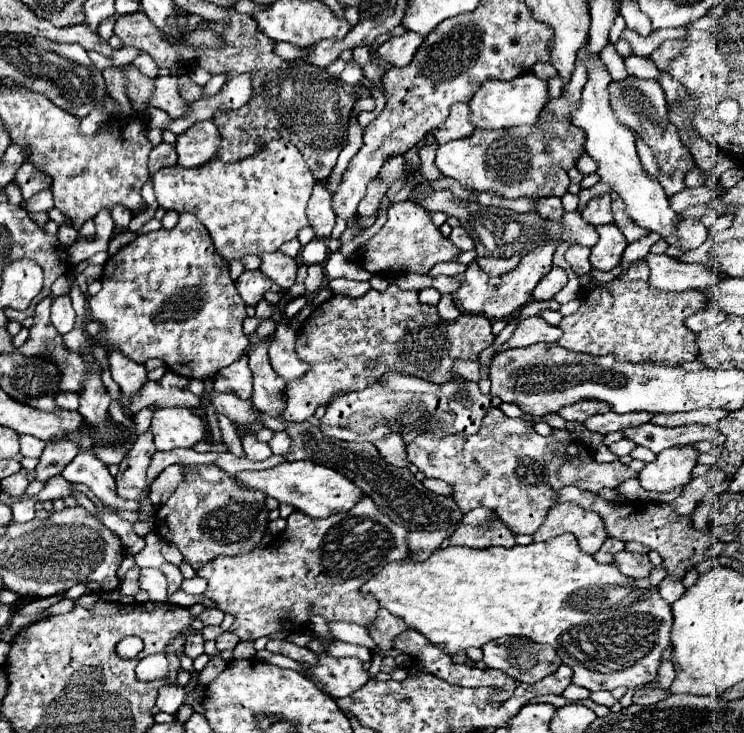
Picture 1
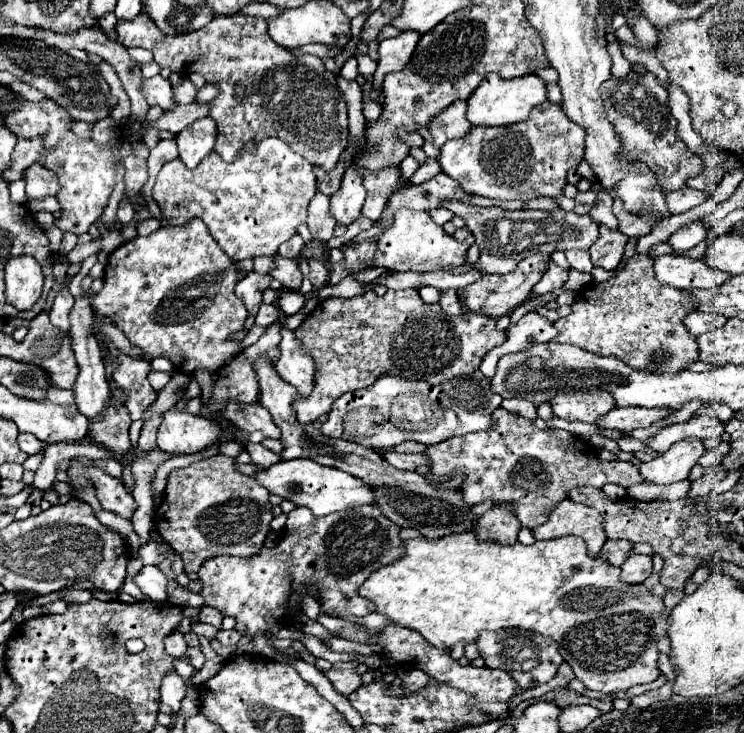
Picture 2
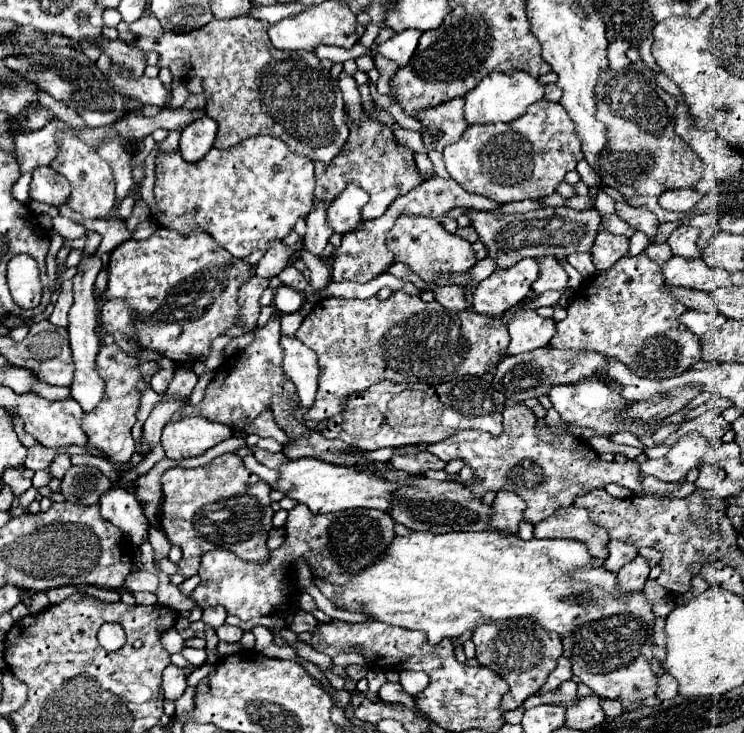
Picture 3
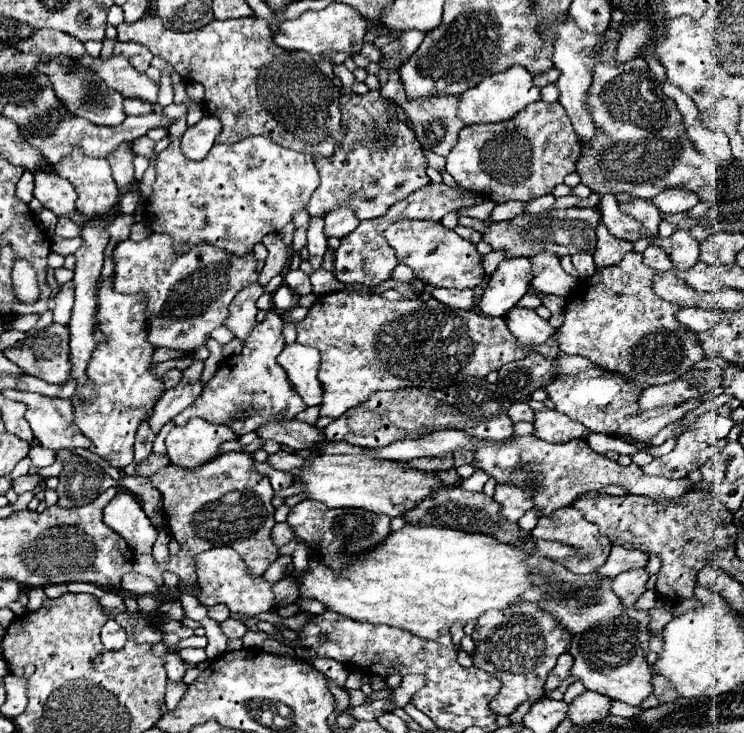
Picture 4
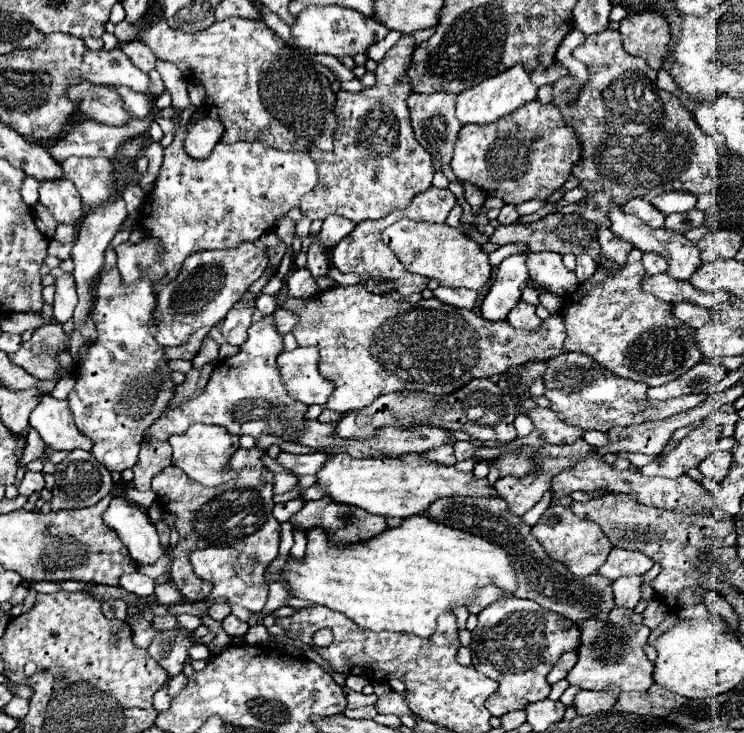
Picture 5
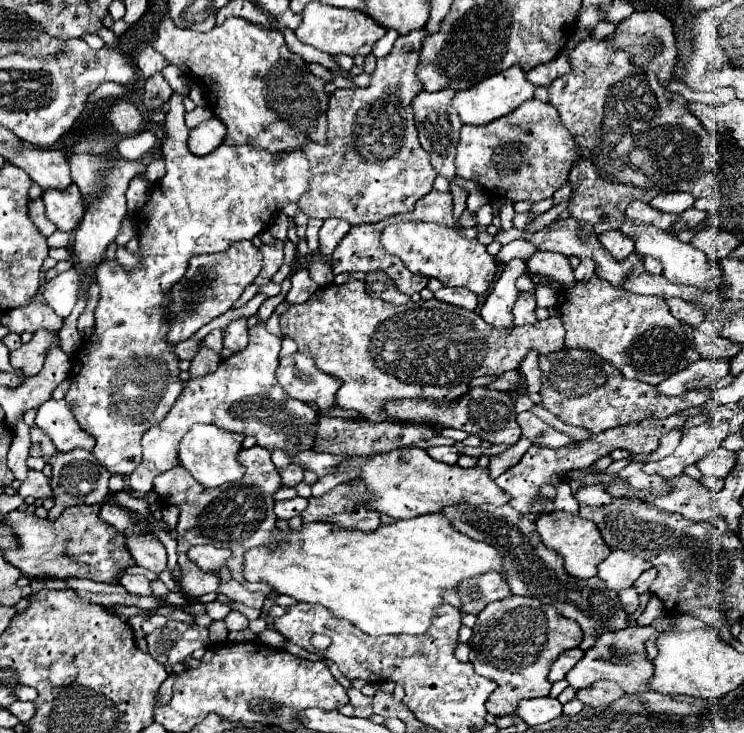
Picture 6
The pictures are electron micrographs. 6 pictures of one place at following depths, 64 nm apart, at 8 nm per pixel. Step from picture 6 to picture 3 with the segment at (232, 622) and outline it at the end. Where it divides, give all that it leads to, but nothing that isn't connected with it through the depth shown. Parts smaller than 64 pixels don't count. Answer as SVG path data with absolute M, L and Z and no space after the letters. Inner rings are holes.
M220 626L216 630L216 634L218 634L218 638L222 642L240 642L244 630L242 628L236 628L236 626Z

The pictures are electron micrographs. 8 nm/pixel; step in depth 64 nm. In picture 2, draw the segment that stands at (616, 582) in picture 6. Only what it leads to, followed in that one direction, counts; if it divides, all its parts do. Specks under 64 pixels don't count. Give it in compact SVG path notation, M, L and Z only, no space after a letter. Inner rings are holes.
M606 540L598 558L612 564L612 566L622 566L622 562L628 558L630 552L632 552L632 542L628 542L628 540Z

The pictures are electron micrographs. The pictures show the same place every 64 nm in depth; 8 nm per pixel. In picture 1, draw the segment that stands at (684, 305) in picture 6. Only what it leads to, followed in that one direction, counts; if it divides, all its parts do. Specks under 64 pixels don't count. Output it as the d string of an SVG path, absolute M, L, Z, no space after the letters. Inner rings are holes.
M704 308L696 314L692 314L690 318L684 320L684 324L692 330L692 332L702 332L704 328L712 328L712 326L718 326L726 316L720 316L720 312L712 312L712 308Z

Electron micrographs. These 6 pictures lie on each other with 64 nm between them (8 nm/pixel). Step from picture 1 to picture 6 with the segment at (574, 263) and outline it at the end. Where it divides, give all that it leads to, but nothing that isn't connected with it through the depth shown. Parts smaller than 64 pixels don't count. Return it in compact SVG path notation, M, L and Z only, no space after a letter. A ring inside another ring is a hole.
M582 258L582 260L580 260L580 264L578 264L578 268L574 270L574 276L576 276L576 280L578 280L578 282L586 282L586 280L590 280L590 278L592 278L594 270L596 270L596 268L594 268L592 260Z

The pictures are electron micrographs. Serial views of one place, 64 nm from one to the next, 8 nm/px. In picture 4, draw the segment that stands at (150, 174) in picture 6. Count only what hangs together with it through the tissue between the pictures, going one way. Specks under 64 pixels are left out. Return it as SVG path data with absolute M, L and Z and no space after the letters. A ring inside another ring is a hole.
M144 136L144 138L132 142L132 150L134 150L134 154L152 158L152 156L154 156L154 152L152 152L152 150L154 150L154 142L152 142L148 136Z

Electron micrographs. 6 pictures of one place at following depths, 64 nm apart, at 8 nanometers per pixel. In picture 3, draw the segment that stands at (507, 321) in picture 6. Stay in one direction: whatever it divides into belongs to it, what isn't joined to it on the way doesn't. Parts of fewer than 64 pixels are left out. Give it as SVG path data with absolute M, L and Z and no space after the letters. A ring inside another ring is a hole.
M524 258L508 270L494 270L492 276L476 284L472 292L472 308L478 314L502 316L522 302L540 274L536 258Z

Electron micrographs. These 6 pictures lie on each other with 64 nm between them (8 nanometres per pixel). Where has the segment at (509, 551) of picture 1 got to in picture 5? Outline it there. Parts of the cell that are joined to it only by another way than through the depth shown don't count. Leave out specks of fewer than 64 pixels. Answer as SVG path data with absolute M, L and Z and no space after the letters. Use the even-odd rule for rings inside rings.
M410 516L398 528L388 528L386 532L382 532L382 536L360 544L336 546L320 528L310 530L306 538L308 548L304 562L296 562L294 558L290 558L284 572L276 576L276 580L286 580L290 584L292 596L338 610L358 626L374 632L410 632L426 638L436 632L438 616L442 616L444 612L454 612L454 606L464 606L468 610L476 600L480 588L488 584L496 586L498 590L502 590L502 598L514 596L518 588L512 560L508 552L504 552L504 548L488 542L486 538L436 524L424 516ZM614 606L612 612L608 614L608 620L592 618L592 620L584 620L584 624L576 624L578 630L580 630L580 646L576 648L578 662L574 664L574 668L566 676L566 680L570 684L576 684L584 690L606 690L606 692L608 690L620 690L620 692L642 692L642 694L646 694L650 690L650 686L654 684L654 678L652 678L654 664L646 658L646 652L644 652L646 638L648 638L650 630L642 626L642 614L636 614L636 612L632 612L628 616L630 626L624 628L622 626L622 612L628 612L628 610L624 610L620 606Z

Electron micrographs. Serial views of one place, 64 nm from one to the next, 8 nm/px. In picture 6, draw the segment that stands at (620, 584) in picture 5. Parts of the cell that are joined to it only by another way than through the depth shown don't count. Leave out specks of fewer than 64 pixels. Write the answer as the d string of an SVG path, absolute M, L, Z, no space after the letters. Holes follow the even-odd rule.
M630 586L626 590L620 590L618 592L618 598L620 598L620 602L622 602L622 606L624 606L624 610L628 614L636 612L636 608L638 608L638 590L636 590L636 586Z

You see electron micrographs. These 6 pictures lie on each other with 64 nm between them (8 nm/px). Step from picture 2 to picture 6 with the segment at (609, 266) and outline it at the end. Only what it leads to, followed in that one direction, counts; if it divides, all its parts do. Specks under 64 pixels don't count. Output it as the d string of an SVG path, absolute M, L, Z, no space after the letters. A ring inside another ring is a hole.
M618 230L602 232L602 234L598 236L598 240L600 240L600 244L602 244L618 262L626 260L626 258L634 252L634 242L632 242L632 238L624 236L624 234L618 232Z

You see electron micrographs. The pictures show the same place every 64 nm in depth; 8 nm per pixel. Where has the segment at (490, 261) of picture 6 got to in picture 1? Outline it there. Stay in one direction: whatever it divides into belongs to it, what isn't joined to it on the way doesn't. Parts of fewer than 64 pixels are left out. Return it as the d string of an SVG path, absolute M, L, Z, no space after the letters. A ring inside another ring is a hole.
M406 200L406 202L390 204L386 224L368 242L360 244L358 254L362 256L362 264L372 274L382 274L382 272L428 274L428 270L434 264L452 262L460 254L460 250L440 234L440 230L432 224L432 218L424 208Z

